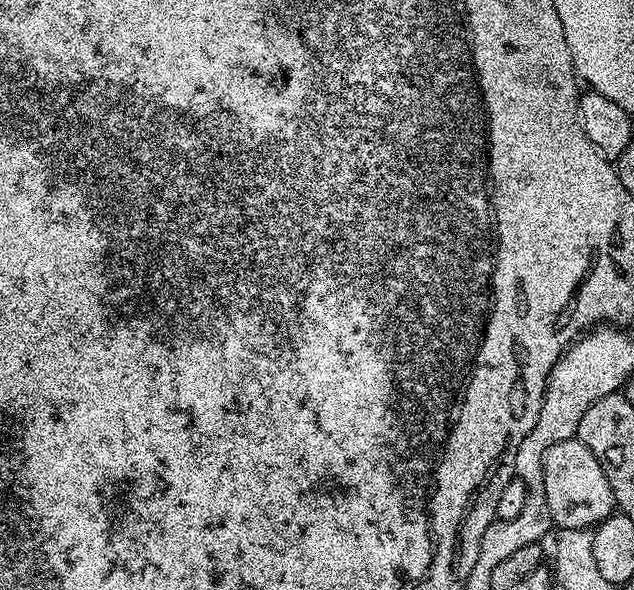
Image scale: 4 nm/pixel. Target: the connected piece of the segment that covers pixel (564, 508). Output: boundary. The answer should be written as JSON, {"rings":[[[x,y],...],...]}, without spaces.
{"rings":[[[579,438],[562,440],[554,444],[544,454],[544,483],[546,484],[546,504],[550,504],[550,516],[559,529],[582,528],[587,530],[604,521],[613,513],[612,489],[602,464],[582,444]]]}

